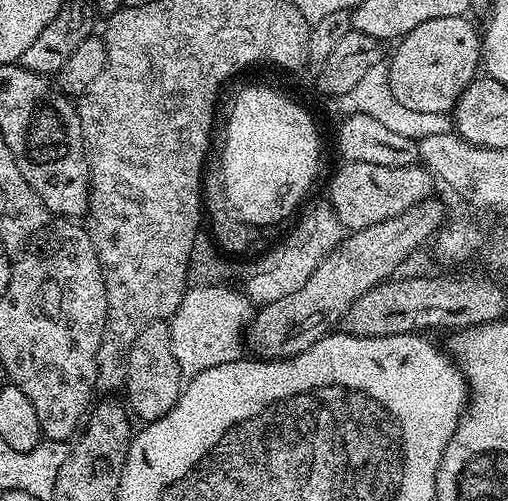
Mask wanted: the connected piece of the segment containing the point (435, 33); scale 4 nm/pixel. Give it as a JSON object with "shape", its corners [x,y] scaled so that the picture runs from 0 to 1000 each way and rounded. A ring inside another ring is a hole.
{"shape":[[[890,32],[888,36],[848,36],[841,44],[833,44],[833,52],[817,52],[817,60],[809,60],[799,72],[780,82],[774,114],[762,120],[766,140],[766,170],[770,172],[770,188],[778,196],[778,204],[785,204],[785,212],[801,212],[801,220],[825,220],[825,228],[864,228],[866,224],[890,226],[892,214],[900,208],[900,200],[911,188],[911,180],[919,180],[919,172],[943,150],[943,130],[947,128],[947,76],[941,58],[931,58],[931,48],[923,36],[915,32]]]}

